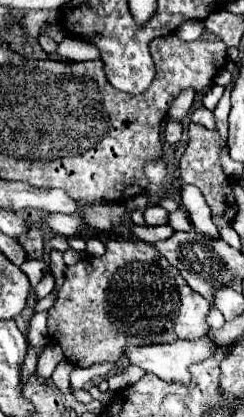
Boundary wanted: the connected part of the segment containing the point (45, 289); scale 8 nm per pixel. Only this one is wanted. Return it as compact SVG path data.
M47 270L45 276L43 276L43 280L35 286L35 294L37 294L37 298L43 298L43 296L47 296L53 288L55 288L55 278L53 278L53 274Z

